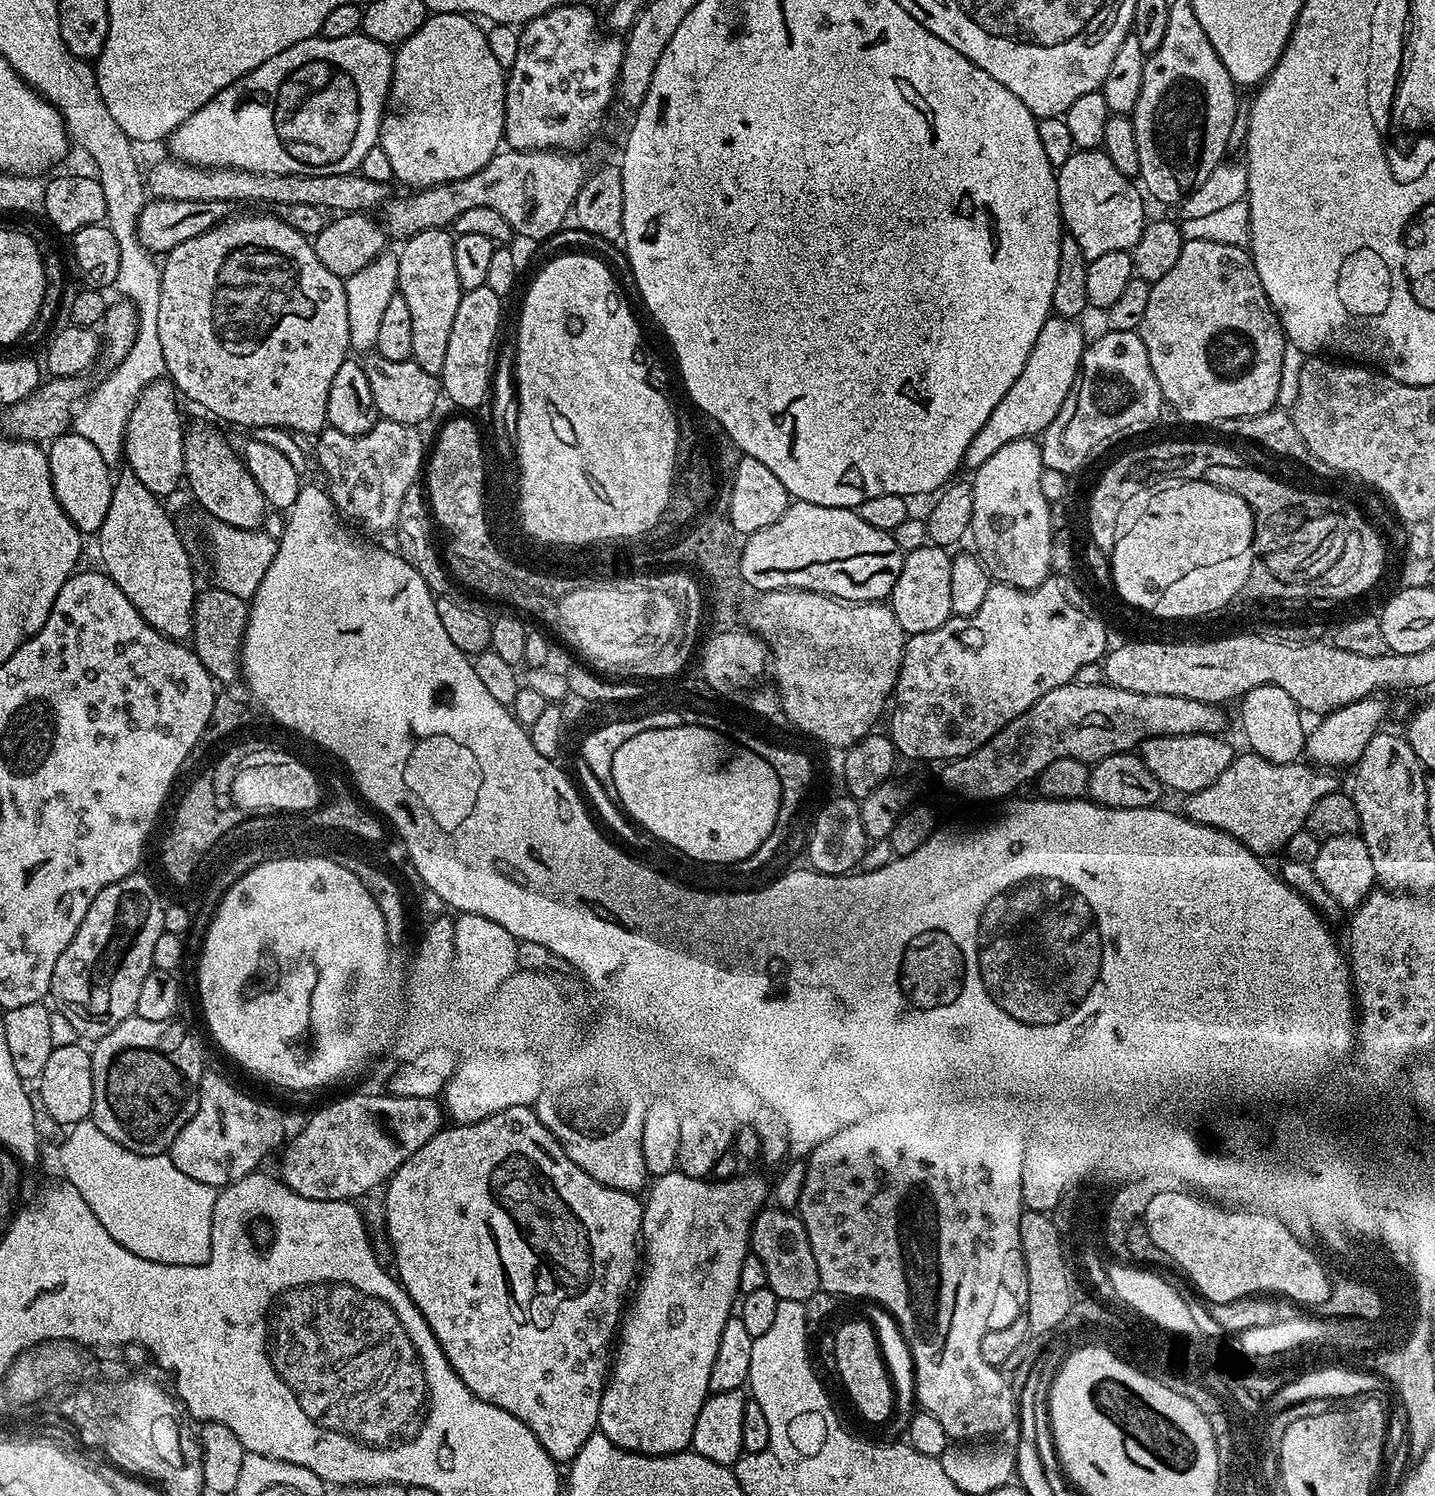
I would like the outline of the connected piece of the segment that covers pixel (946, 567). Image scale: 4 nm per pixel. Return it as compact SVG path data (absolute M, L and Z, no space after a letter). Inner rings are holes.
M931 542L904 554L902 570L898 574L898 582L894 582L890 597L890 607L894 618L898 618L898 626L902 626L908 636L926 634L926 630L938 630L938 626L953 616L950 606L951 565L949 549L940 548Z

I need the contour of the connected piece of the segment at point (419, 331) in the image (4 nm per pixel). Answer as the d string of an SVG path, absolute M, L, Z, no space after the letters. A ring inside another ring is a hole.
M435 228L422 230L403 241L404 249L397 255L398 295L406 298L413 323L412 359L426 374L439 377L446 363L446 345L450 343L450 329L454 327L454 314L462 289L458 270L454 267L454 236L451 231Z

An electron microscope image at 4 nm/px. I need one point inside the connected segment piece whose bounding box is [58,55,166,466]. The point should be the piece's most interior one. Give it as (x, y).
(102, 418)

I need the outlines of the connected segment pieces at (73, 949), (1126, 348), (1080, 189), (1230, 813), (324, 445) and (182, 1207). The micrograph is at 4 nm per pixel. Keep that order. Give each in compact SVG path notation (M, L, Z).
M140 875L122 878L98 893L78 934L54 966L51 999L56 999L55 1007L66 1014L77 1037L88 1042L101 1040L114 1026L136 1015L142 982L153 970L154 945L158 934L165 932L165 901L160 901L159 890Z
M1109 331L1104 338L1089 343L1084 349L1078 378L1074 394L1062 402L1058 418L1050 422L1039 441L1045 468L1065 474L1078 471L1095 448L1102 447L1119 432L1128 432L1139 424L1158 419L1160 408L1165 407L1139 331Z
M1077 150L1073 152L1072 156L1066 158L1066 162L1062 162L1062 166L1056 169L1056 185L1063 231L1072 236L1074 242L1078 242L1078 250L1082 250L1082 254L1088 261L1102 258L1102 254L1111 254L1113 250L1129 251L1138 242L1138 238L1142 238L1142 230L1146 223L1145 197L1141 189L1126 174L1122 174L1122 170L1114 166L1114 162L1110 162L1110 158L1104 151Z
M1251 750L1245 753L1233 758L1230 766L1206 790L1187 793L1183 797L1182 812L1194 822L1238 838L1255 856L1268 858L1279 848L1280 851L1287 849L1292 835L1307 825L1310 810L1318 798L1337 791L1338 784L1331 771L1307 763L1275 764Z
M380 418L377 419L376 425L370 429L366 434L361 436L347 436L342 434L342 430L334 430L333 428L325 427L324 431L319 433L315 437L316 440L316 456L314 452L314 460L320 463L320 468L324 471L324 476L328 479L328 484L326 483L326 491L328 497L332 500L332 505L336 507L337 512L340 513L341 517L347 518L348 516L352 520L357 520L360 524L365 524L372 532L384 532L387 530L395 529L396 523L398 522L398 514L402 510L402 498L406 498L406 490L417 487L418 481L416 479L421 479L422 469L426 464L426 444L424 448L424 440L420 437L421 429L419 427L413 426L411 424L403 424L402 422L390 422L389 420Z
M91 1119L71 1125L58 1153L60 1164L68 1175L65 1176L67 1183L73 1184L78 1194L86 1198L86 1206L94 1210L98 1222L106 1226L106 1234L110 1234L118 1246L126 1246L130 1254L138 1254L138 1258L159 1264L198 1266L208 1261L212 1253L212 1215L217 1189L202 1182L194 1182L190 1174L182 1174L182 1170L174 1166L171 1155L134 1154L118 1146L114 1138L106 1138L106 1134L102 1134L102 1130L98 1130Z

